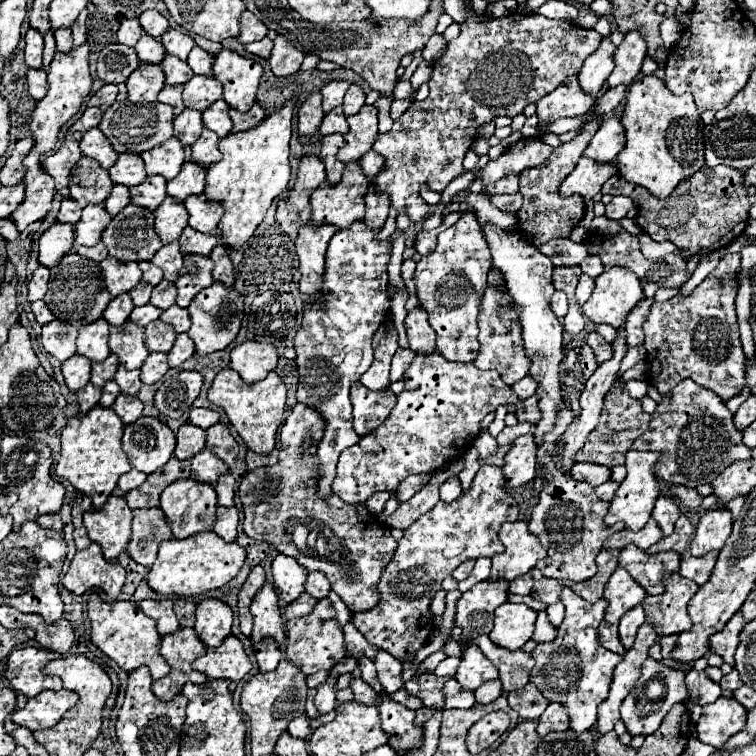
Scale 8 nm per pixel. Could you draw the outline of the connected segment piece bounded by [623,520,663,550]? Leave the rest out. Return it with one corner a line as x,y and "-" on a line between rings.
649,520
639,532
623,532
623,536
627,536
627,540
625,540
625,544
629,542
629,544
635,544
637,548
641,548
641,550
647,550
649,546
653,546
655,542
659,542
661,540
661,530
657,528
657,524
653,522
653,520

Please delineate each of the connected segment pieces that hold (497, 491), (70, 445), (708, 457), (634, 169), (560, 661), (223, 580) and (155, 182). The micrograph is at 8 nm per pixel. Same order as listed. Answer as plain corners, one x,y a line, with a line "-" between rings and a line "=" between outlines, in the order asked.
483,464
475,474
469,492
463,492
449,504
439,502
405,530
379,580
377,606
353,614
355,628
371,644
387,650
403,664
411,664
415,660
415,654
431,640
435,632
431,600
441,590
443,578
469,558
493,556
503,550
501,542
497,540
501,524
517,520
519,516
517,502
503,486
505,482
501,468
=
95,406
93,410
89,410
89,414
69,418
61,432
61,456
55,466
55,474
71,482
75,490
91,496
95,510
103,508
109,494
115,490
119,476
131,470
129,458
125,458
125,452
121,448
123,428
125,424
121,422
121,418
117,418
115,410
=
681,380
673,388
671,398
663,398
657,408
665,410
651,418
649,430
643,432
631,448
655,450
661,454
653,466
659,480
683,486
709,484
735,460
751,458
751,448
741,442
741,432
733,426
733,414
727,410
725,402
711,390
697,386
693,380
=
641,76
627,90
621,124
627,144
617,156
617,170
627,182
647,188
653,196
667,198
683,178
705,166
703,122
693,94
675,96
657,76
=
563,588
561,602
565,604
565,620
557,628
557,638
537,644
537,648
531,652
535,660
535,666
531,670
531,682
541,690
541,694
545,694
545,698
549,698
551,702
559,702
567,708
569,730
581,734
593,728
597,720
597,706
607,698
613,670
623,658
603,648
597,638
601,616
609,606
605,598
591,604
585,602
571,588
=
213,530
205,534
193,534
193,538
161,542
155,564
147,574
147,582
163,596
195,596
207,590
221,588
235,578
247,558
247,552
237,542
225,542
217,538
=
147,176
141,184
131,188
131,202
139,204
139,206
145,206
149,210
155,210
167,198
165,186
167,186
165,178

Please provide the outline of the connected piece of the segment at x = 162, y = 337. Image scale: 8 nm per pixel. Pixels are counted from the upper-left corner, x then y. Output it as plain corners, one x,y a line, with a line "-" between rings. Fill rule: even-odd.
155,320
145,326
145,346
149,352
169,352
175,340
175,330
173,326

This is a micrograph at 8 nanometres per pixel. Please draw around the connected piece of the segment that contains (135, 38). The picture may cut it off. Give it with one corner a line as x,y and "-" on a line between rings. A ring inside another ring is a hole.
125,18
125,22
121,22
119,32
117,32
117,42
125,44
125,46
135,46
139,42
139,38
143,36
141,24
137,18

